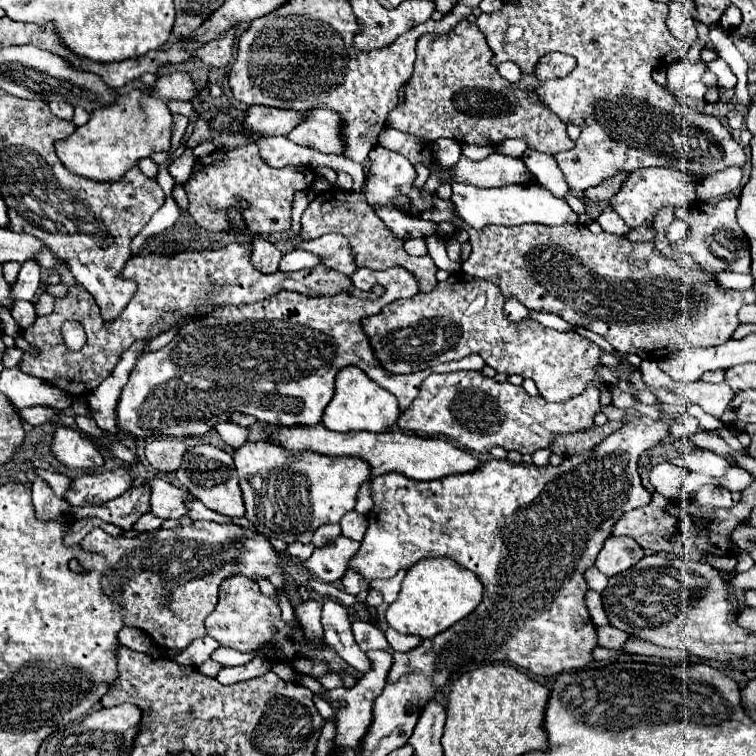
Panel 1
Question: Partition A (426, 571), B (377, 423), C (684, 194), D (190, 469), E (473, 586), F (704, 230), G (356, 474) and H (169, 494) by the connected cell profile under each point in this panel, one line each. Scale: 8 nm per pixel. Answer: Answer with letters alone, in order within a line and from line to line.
A E
B
C
D
F
G
H

